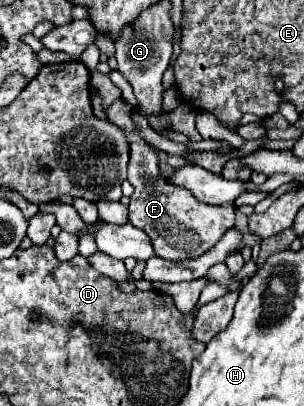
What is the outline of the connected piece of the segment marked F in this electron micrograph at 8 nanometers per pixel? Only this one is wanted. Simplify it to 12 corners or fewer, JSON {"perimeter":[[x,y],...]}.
{"perimeter":[[116,99],[106,117],[130,145],[130,223],[162,259],[196,259],[234,225],[162,177],[156,151]]}

